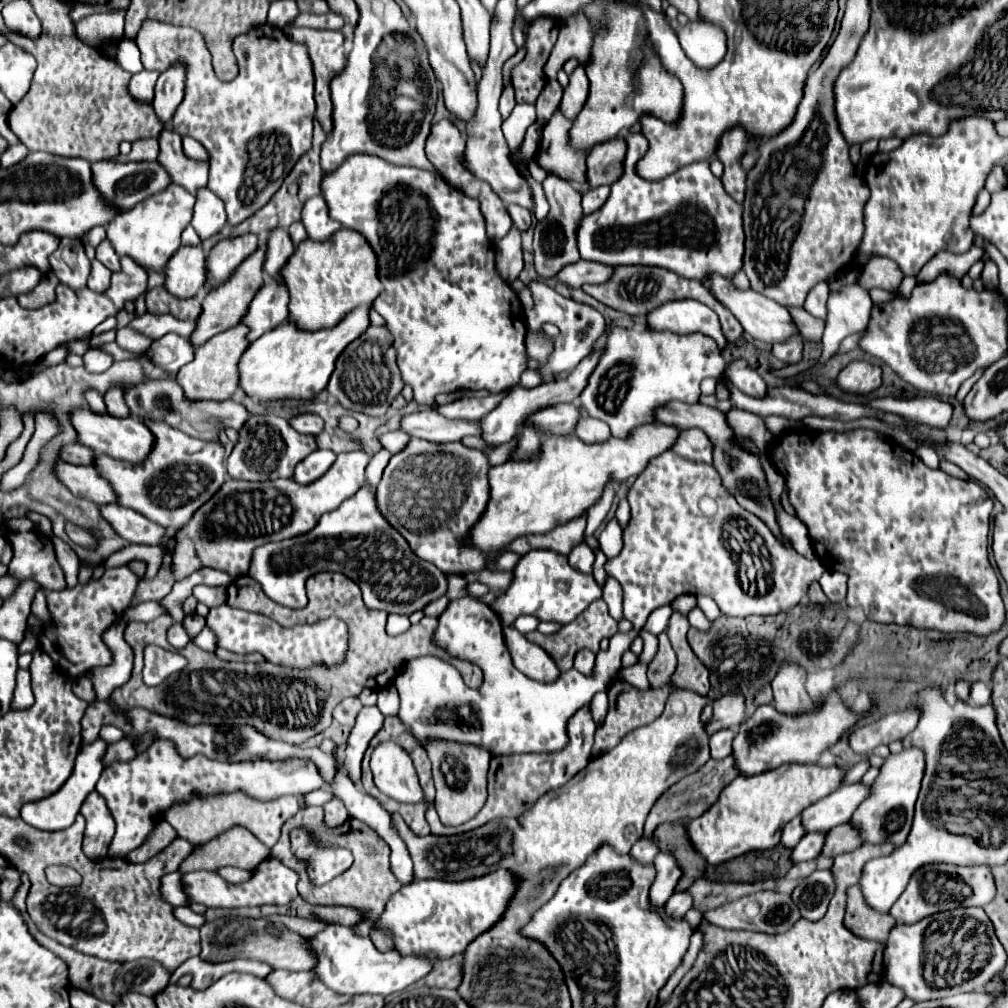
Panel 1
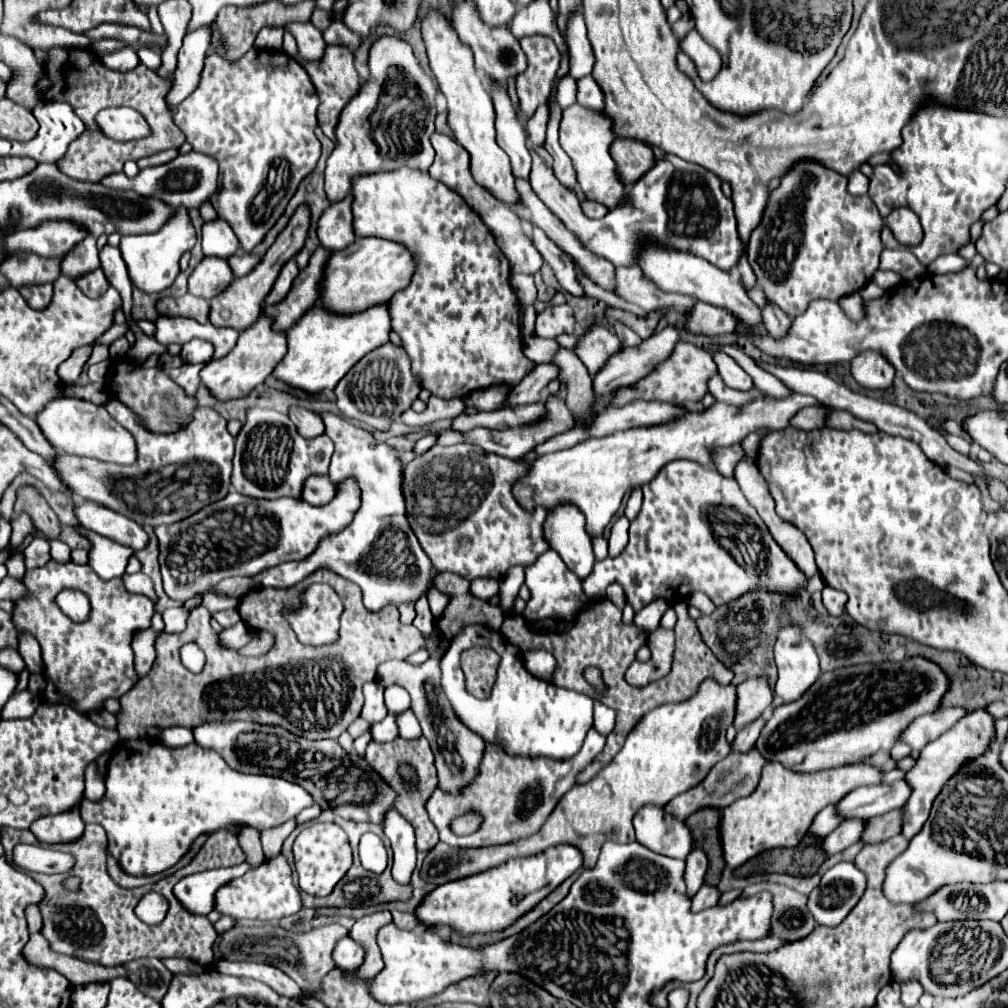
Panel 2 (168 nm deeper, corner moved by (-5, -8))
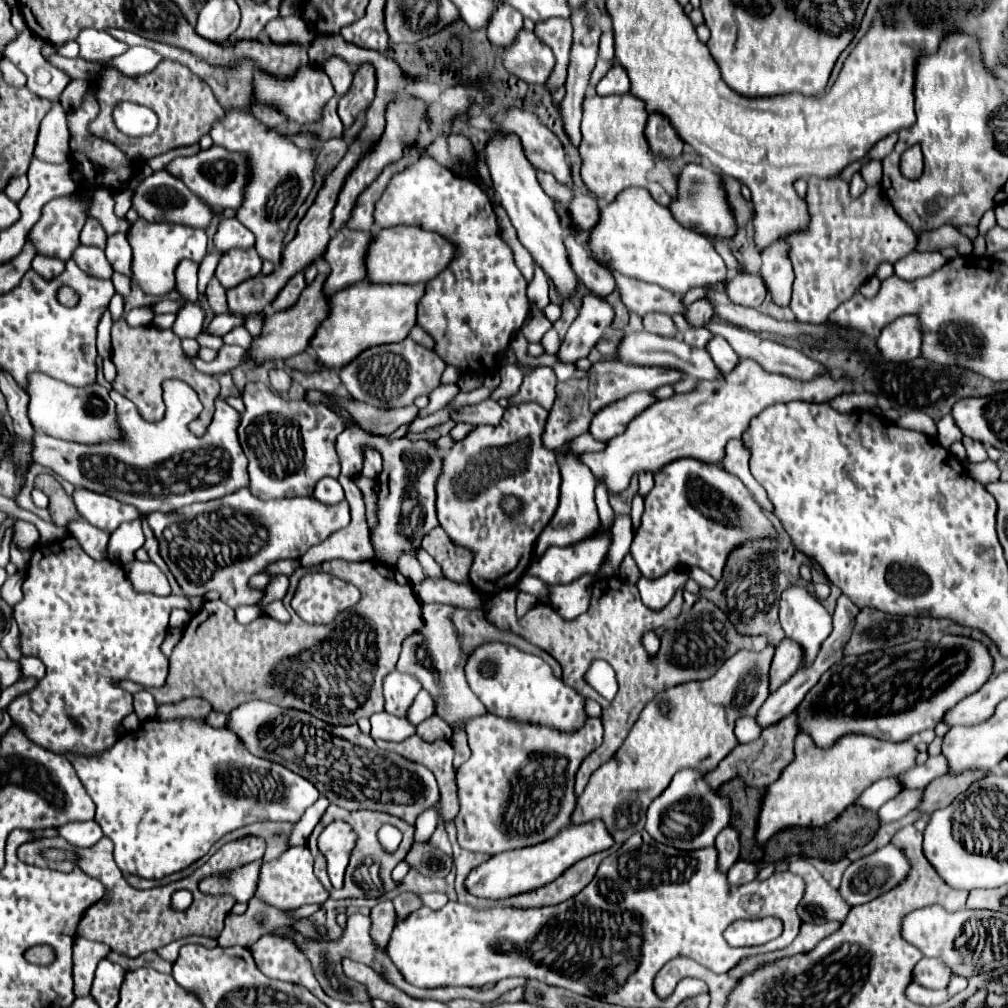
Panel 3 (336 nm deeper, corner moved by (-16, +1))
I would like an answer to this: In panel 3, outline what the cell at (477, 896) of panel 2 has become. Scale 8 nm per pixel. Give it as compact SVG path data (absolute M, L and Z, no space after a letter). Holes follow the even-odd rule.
M598 819L584 825L568 825L564 827L564 831L560 831L560 835L536 847L524 847L520 851L504 851L500 855L492 855L488 861L484 861L482 865L470 871L470 875L464 881L464 887L470 895L492 901L508 899L520 893L530 893L538 887L556 881L576 861L594 855L598 851L604 851L608 847L612 847L612 837L608 835L604 823L600 823Z

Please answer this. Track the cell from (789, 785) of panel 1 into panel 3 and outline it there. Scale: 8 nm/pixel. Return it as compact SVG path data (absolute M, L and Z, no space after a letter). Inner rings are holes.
M796 735L794 759L782 775L764 789L756 825L756 845L764 845L774 833L786 827L822 827L850 807L858 795L882 777L896 777L916 763L916 747L910 741L884 743L866 735L848 735L828 751L816 751L808 735Z

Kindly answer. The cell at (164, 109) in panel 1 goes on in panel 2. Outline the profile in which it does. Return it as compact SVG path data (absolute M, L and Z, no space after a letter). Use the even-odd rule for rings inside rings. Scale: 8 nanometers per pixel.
M201 26L193 32L187 32L183 38L183 46L179 50L179 64L173 78L173 88L167 96L167 104L175 108L179 102L183 102L199 84L199 76L203 70L205 54L211 46L211 26Z

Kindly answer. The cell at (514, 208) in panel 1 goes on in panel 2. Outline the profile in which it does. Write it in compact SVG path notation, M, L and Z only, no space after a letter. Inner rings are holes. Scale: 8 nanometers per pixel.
M539 228L533 230L533 244L535 244L535 248L541 252L543 260L553 268L557 282L559 282L569 294L573 294L573 296L585 296L585 290L583 290L583 286L581 286L581 282L579 282L579 278L577 278L577 272L575 272L575 264L571 262L571 258L569 258L563 250L559 250L559 248L547 238L547 234L545 234L543 230L539 230Z

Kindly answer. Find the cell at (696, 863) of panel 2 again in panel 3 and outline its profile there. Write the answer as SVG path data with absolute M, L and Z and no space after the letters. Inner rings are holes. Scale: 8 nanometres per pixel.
M726 827L724 831L720 831L720 835L716 837L716 851L718 851L718 869L726 873L728 867L736 863L736 855L740 853L740 843L732 827Z

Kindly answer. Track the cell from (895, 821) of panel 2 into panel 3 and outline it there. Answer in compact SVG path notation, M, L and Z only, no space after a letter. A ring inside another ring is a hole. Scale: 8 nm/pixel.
M974 771L968 775L944 775L940 779L934 779L922 793L922 801L916 807L916 811L920 811L922 815L932 815L934 811L946 807L948 803L952 803L952 799L956 795L960 795L962 791L966 791L970 787L970 783L974 783L976 779L984 777L984 771Z

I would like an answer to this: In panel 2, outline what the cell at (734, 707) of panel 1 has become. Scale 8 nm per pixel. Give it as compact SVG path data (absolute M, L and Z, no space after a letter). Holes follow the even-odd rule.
M757 676L741 682L737 686L737 714L733 726L741 730L745 724L757 720L771 704L771 700L773 692L767 676Z

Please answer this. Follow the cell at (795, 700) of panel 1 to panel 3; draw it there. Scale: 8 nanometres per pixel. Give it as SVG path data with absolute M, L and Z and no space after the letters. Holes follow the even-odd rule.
M790 587L790 591L784 591L780 623L786 637L800 645L804 665L812 665L820 645L832 633L832 615L804 587Z

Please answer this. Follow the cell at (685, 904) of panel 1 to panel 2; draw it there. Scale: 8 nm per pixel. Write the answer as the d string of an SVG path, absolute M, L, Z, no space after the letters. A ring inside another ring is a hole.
M705 884L695 896L693 896L693 912L699 912L699 910L705 910L705 908L711 908L719 902L721 898L721 892L717 892L717 886L709 886Z

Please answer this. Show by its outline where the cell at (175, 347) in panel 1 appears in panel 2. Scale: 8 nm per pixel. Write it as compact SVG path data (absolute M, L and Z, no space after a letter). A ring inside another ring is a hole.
M189 340L181 350L181 358L187 364L209 362L211 356L213 356L213 344L209 344L207 340Z

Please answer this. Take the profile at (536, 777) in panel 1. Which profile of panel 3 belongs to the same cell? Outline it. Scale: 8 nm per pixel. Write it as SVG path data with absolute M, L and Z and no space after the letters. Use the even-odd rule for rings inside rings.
M486 713L484 719L472 719L470 727L468 727L468 743L470 743L470 749L472 749L472 757L460 765L456 769L456 787L458 787L458 801L460 801L460 811L454 819L456 823L456 829L458 829L458 843L460 847L468 849L468 851L482 851L482 853L488 853L488 855L496 855L496 853L502 853L502 851L510 851L510 849L520 849L520 847L530 847L530 845L536 845L536 843L542 843L546 839L552 839L554 835L558 835L566 825L568 825L568 819L574 811L574 805L576 805L576 795L574 795L574 775L580 767L580 763L584 761L586 755L590 755L596 747L600 747L602 743L602 719L594 717L594 719L588 719L586 727L582 727L580 731L576 731L576 735L560 735L558 731L552 731L548 727L536 727L536 725L520 725L516 721L510 721L510 719L502 719L502 717L496 717L496 715L490 715Z

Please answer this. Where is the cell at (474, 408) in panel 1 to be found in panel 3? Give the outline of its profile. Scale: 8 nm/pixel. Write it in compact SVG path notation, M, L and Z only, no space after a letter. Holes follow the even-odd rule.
M596 295L584 297L580 315L568 329L556 357L562 363L574 363L582 357L588 357L590 349L602 337L602 331L612 323L612 319L614 319L614 311L604 299Z

